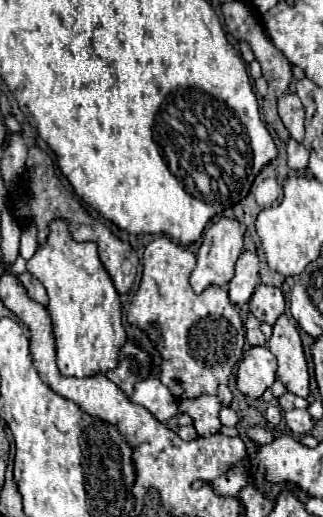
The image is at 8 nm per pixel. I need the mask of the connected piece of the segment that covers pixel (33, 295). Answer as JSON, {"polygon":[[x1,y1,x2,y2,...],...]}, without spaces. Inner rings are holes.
{"polygon":[[24,272,18,280,20,280,20,284,24,286,24,290,26,290,26,294,30,296,30,300,34,300,34,302,38,302,38,304,42,304,42,306,48,306,46,290,44,290,44,286,42,286,34,276,30,276,28,272]]}

